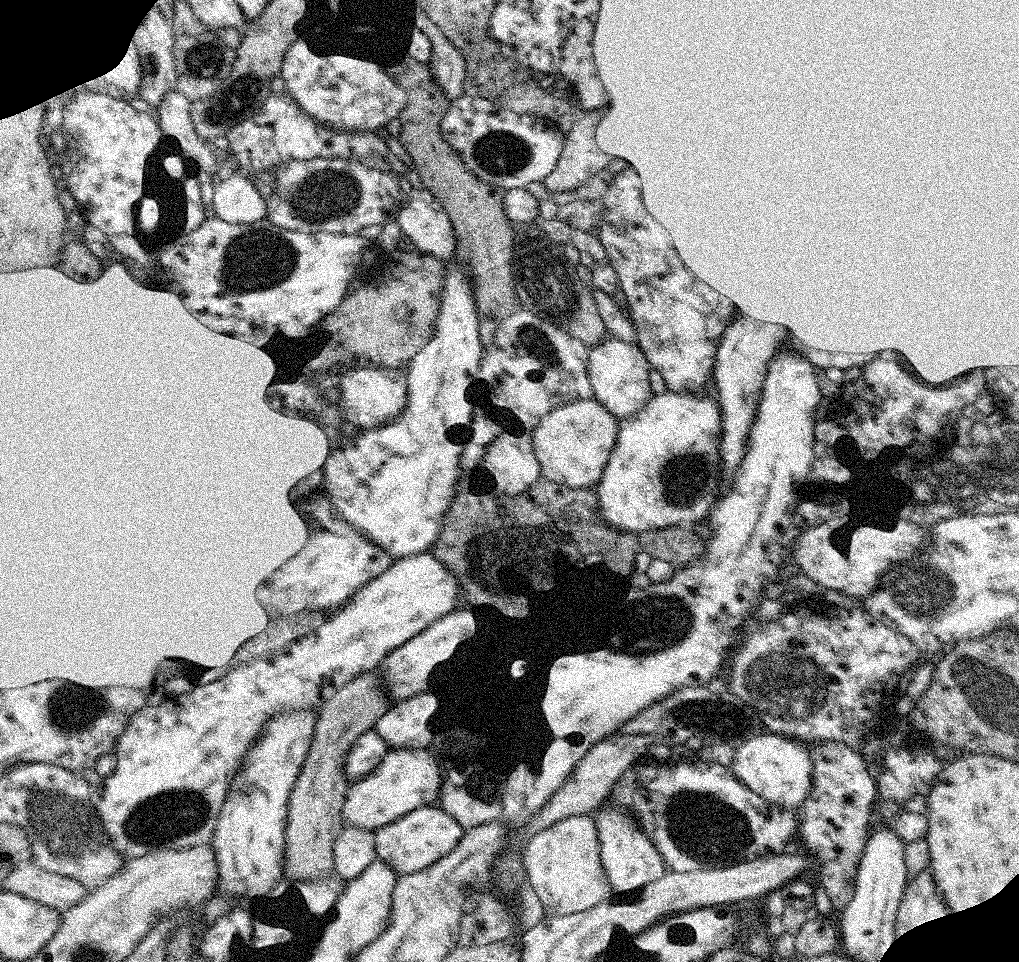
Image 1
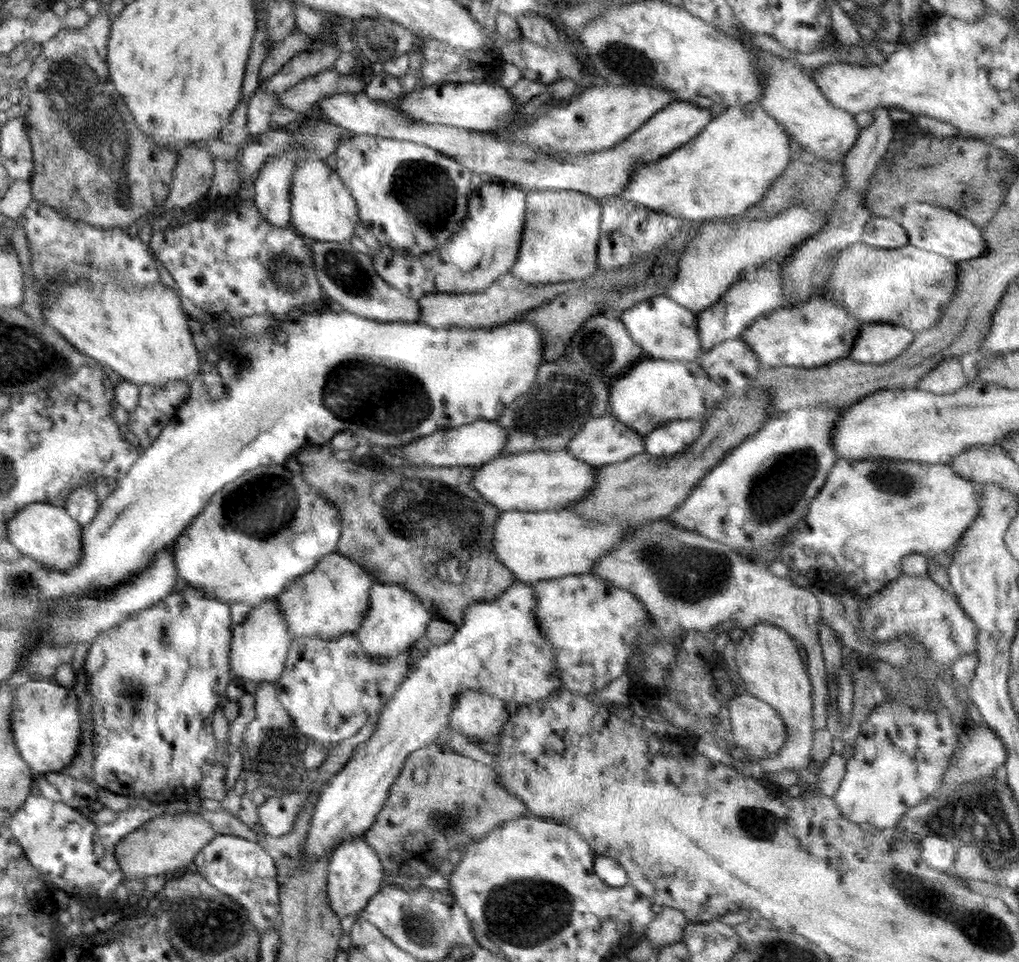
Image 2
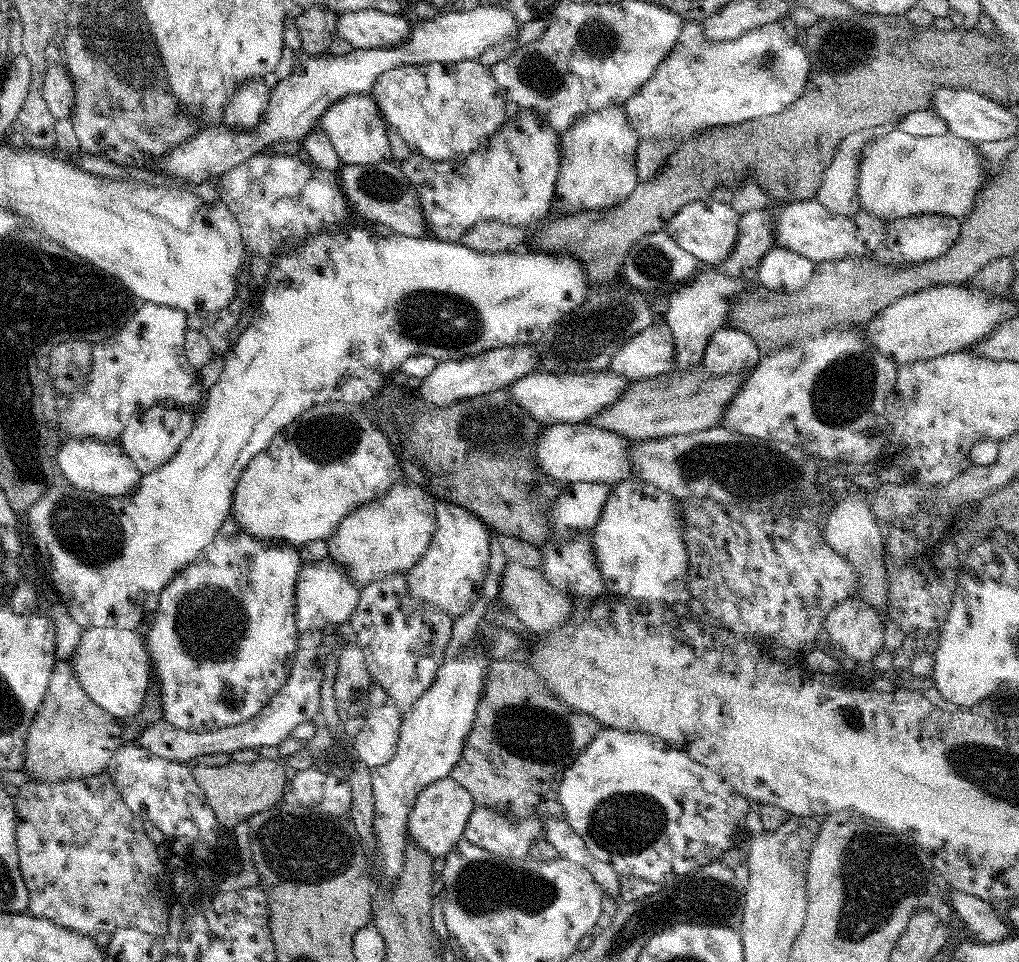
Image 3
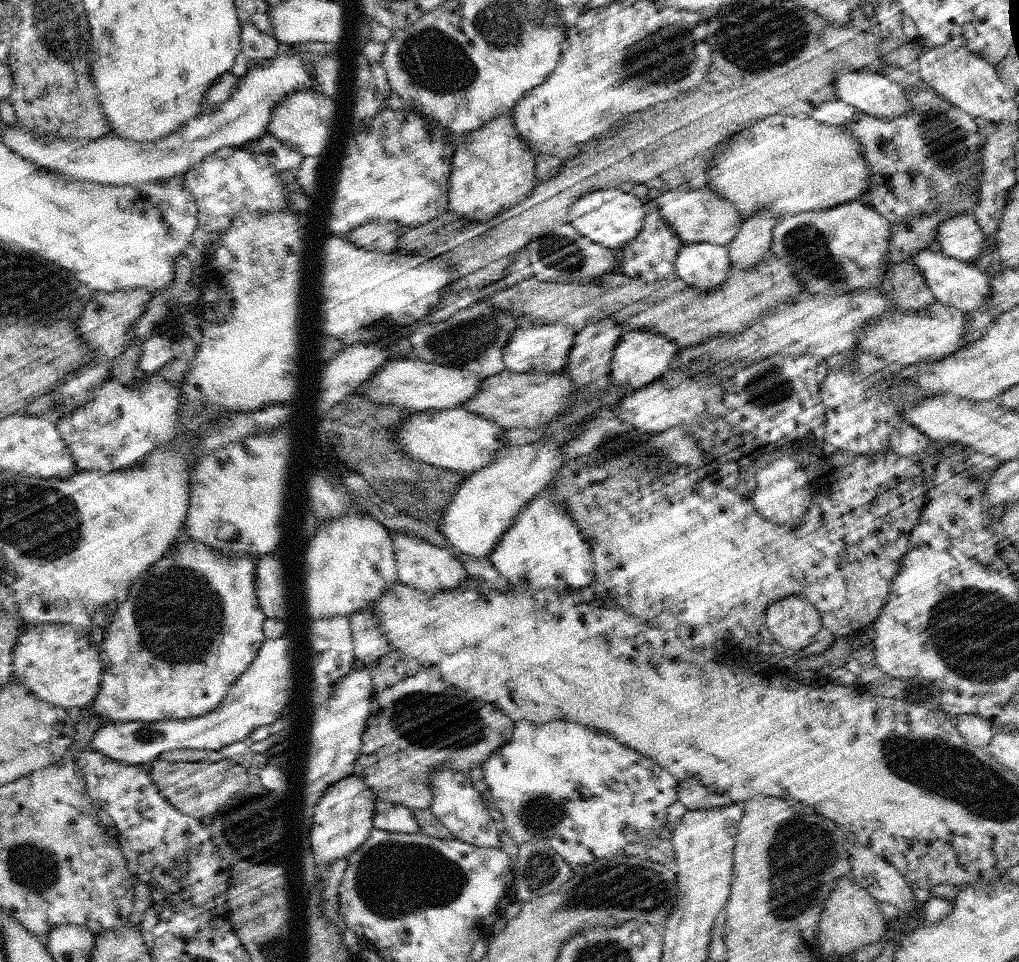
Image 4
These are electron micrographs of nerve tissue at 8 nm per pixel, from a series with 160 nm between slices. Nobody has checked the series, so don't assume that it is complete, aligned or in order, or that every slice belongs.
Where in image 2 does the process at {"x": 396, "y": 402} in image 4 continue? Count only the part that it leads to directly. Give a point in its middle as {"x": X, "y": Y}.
{"x": 542, "y": 481}

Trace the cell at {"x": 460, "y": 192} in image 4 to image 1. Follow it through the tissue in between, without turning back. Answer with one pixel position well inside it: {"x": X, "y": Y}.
{"x": 561, "y": 862}

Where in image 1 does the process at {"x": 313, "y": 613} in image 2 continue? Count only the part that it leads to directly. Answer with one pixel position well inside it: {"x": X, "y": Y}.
{"x": 572, "y": 443}

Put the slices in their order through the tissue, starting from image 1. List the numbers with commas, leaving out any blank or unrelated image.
1, 2, 3, 4

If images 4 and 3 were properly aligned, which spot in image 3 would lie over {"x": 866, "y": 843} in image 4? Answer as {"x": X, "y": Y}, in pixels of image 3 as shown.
{"x": 934, "y": 855}

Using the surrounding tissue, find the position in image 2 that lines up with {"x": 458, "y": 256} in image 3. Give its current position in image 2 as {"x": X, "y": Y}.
{"x": 401, "y": 336}

